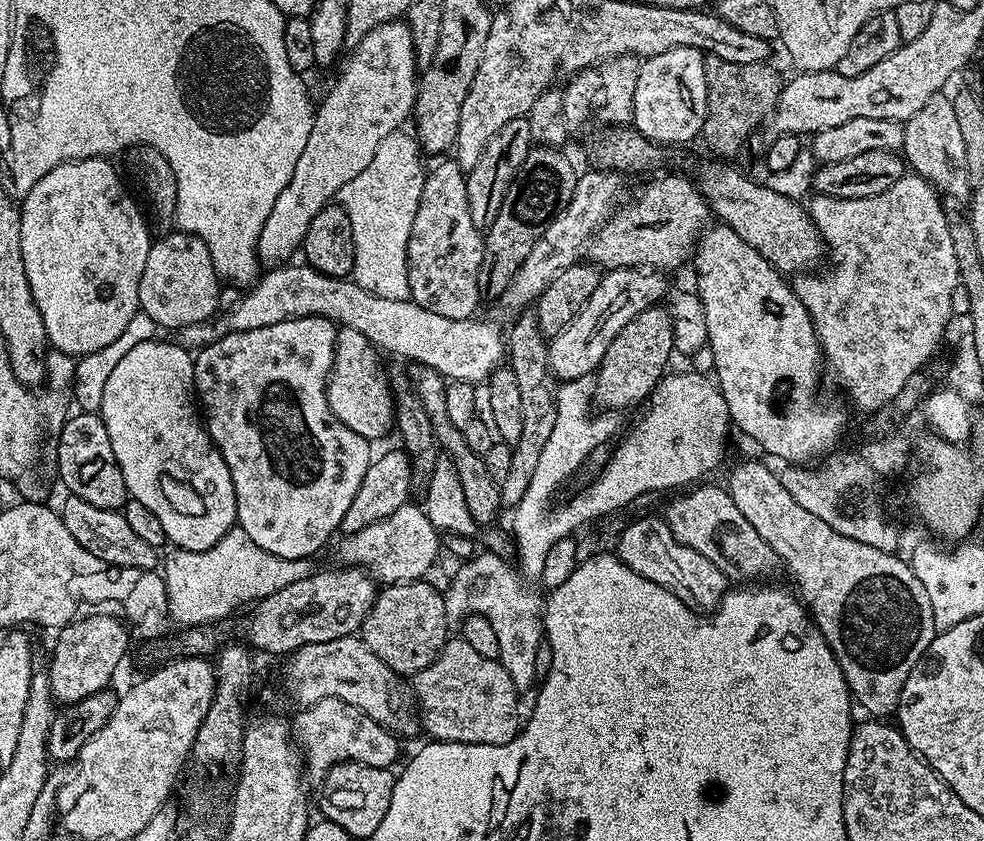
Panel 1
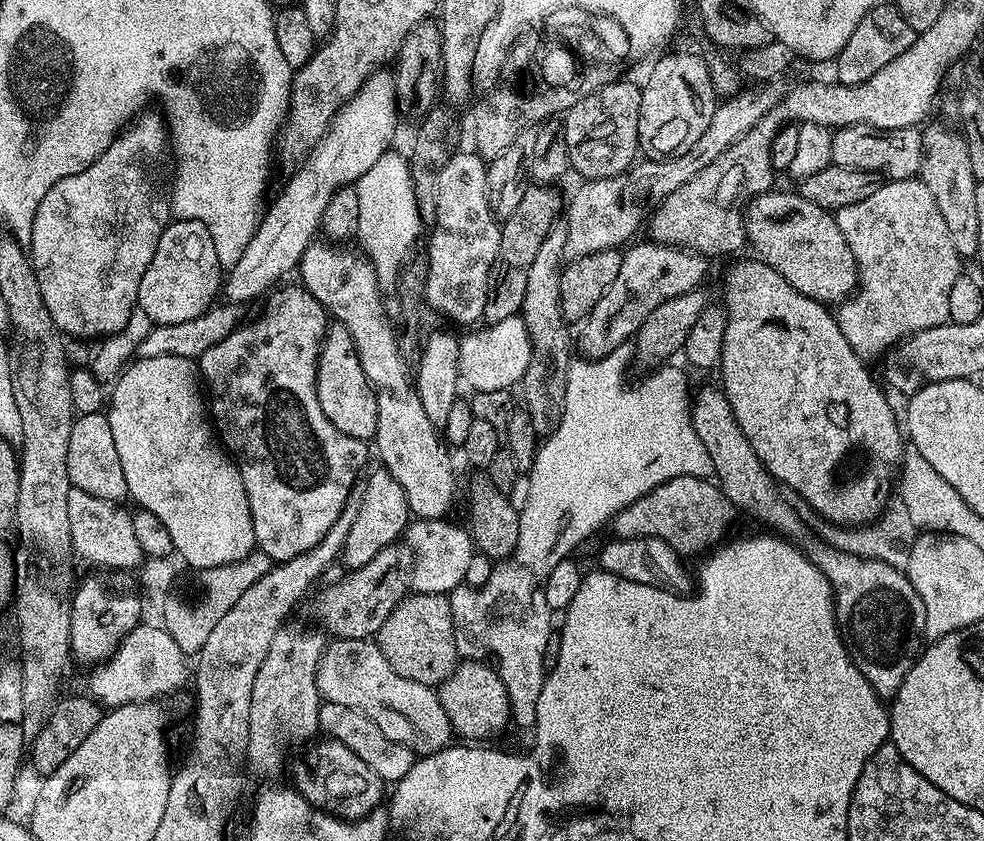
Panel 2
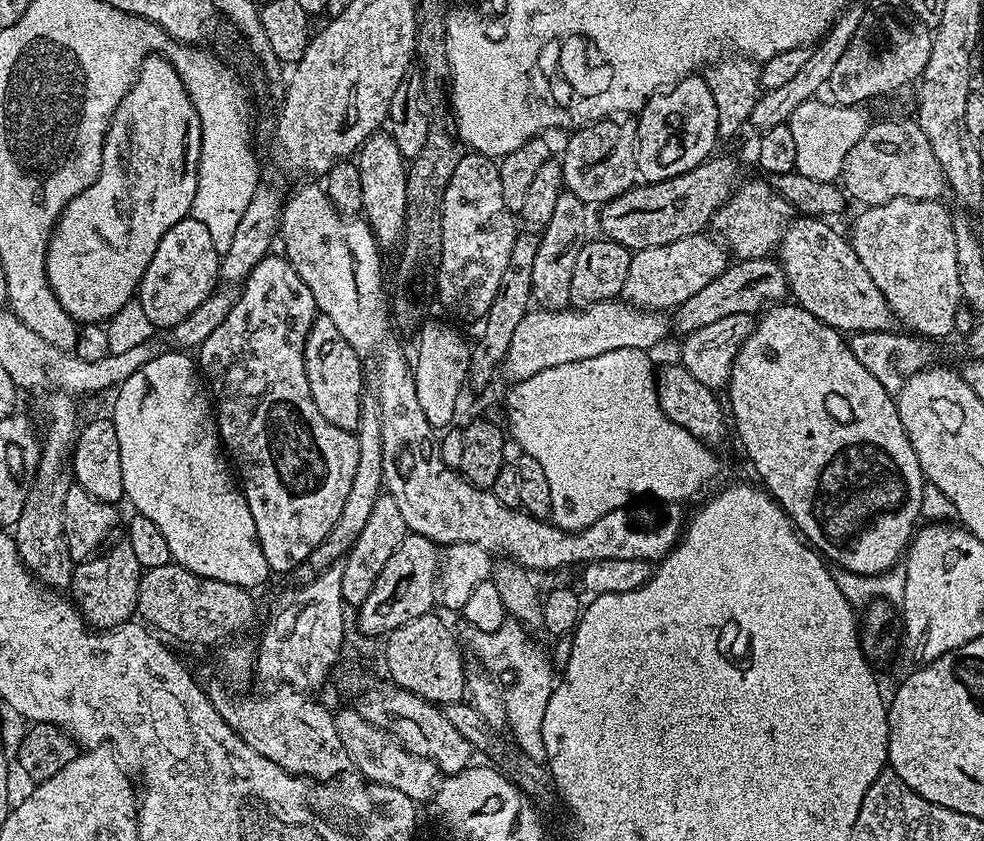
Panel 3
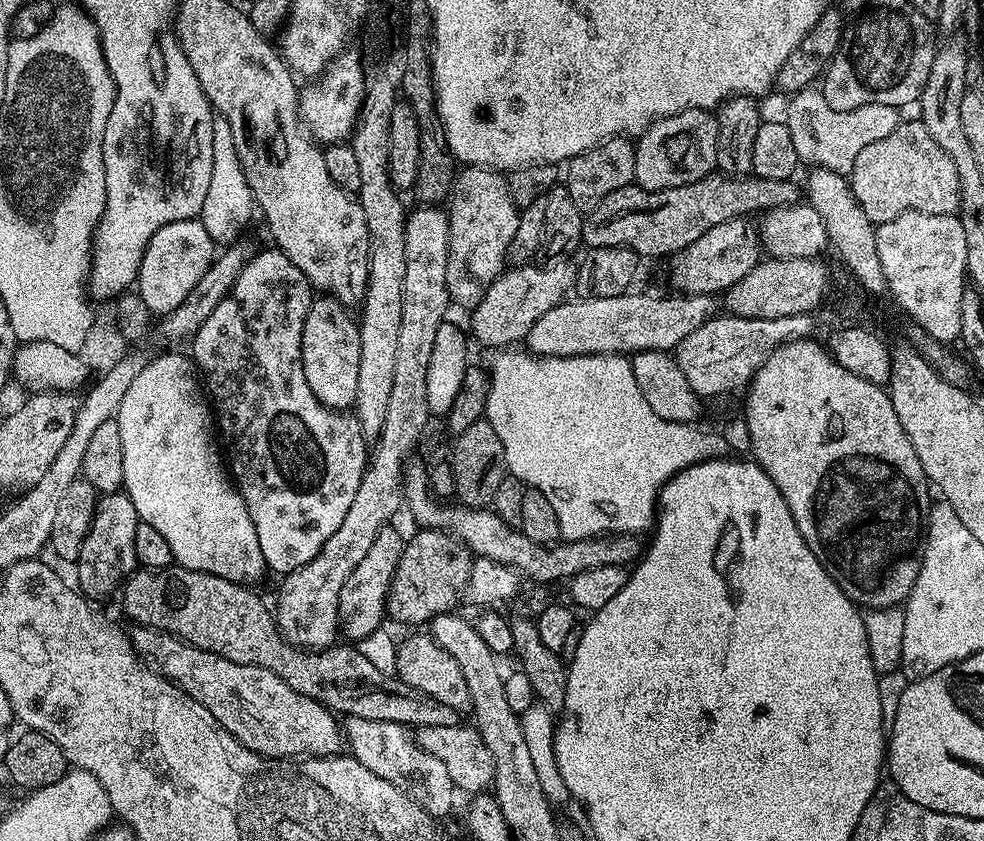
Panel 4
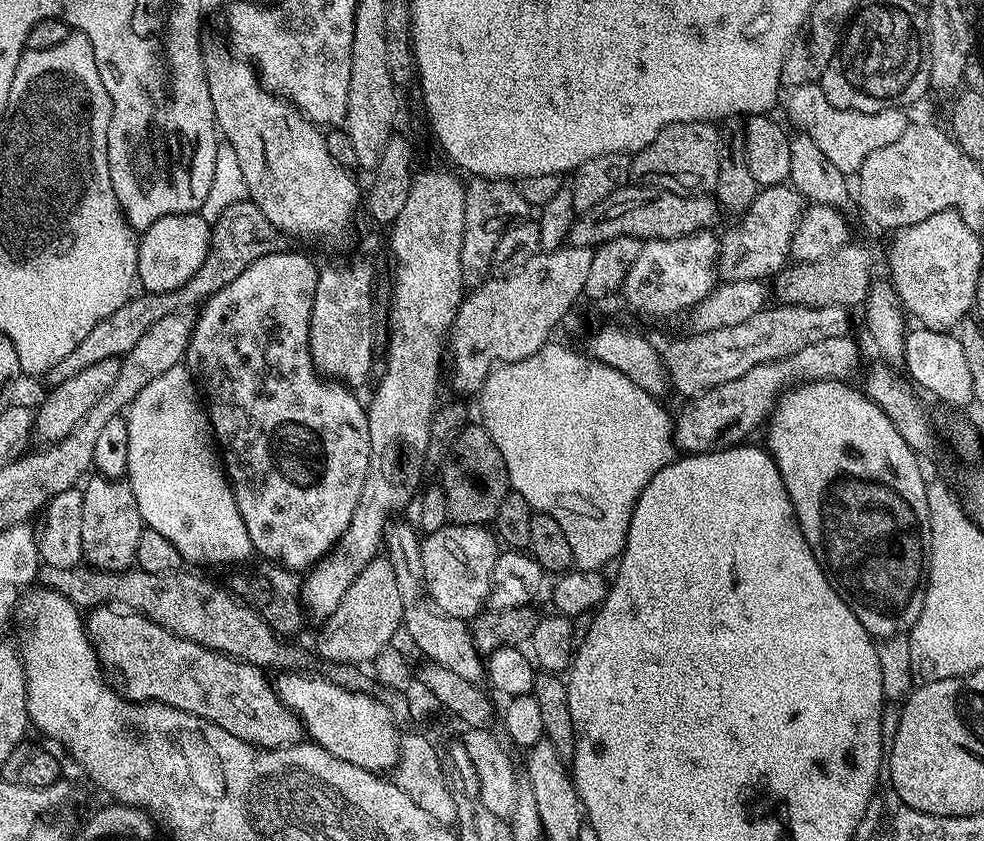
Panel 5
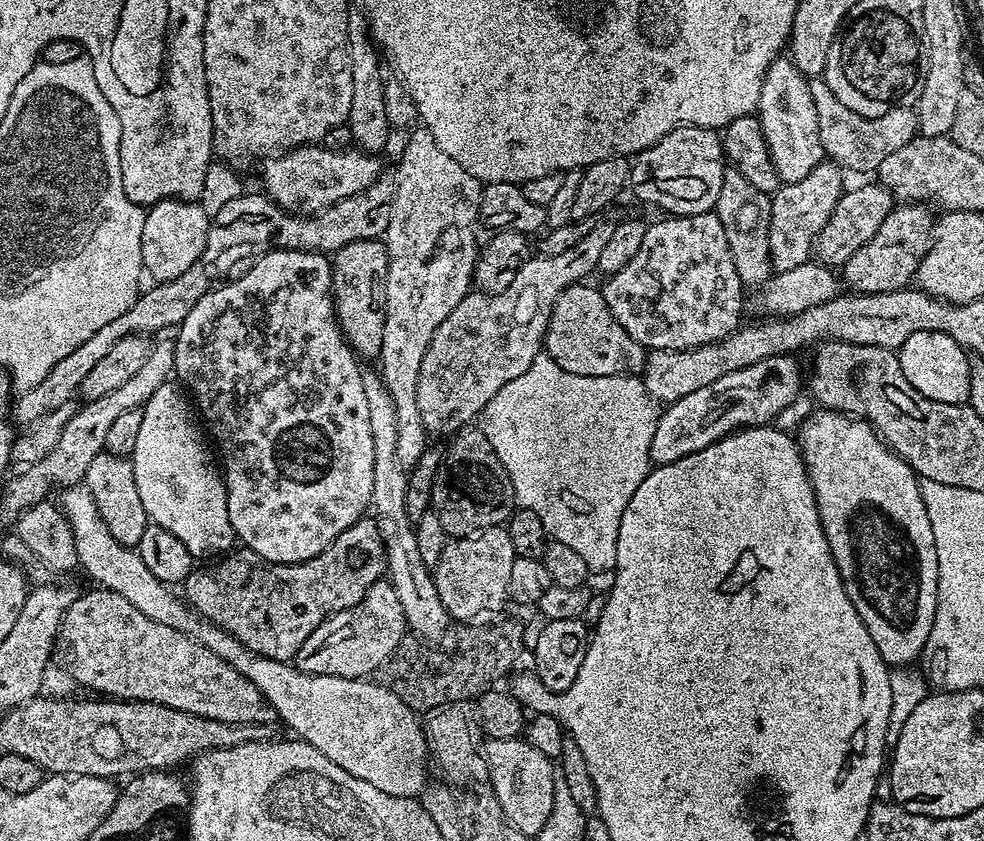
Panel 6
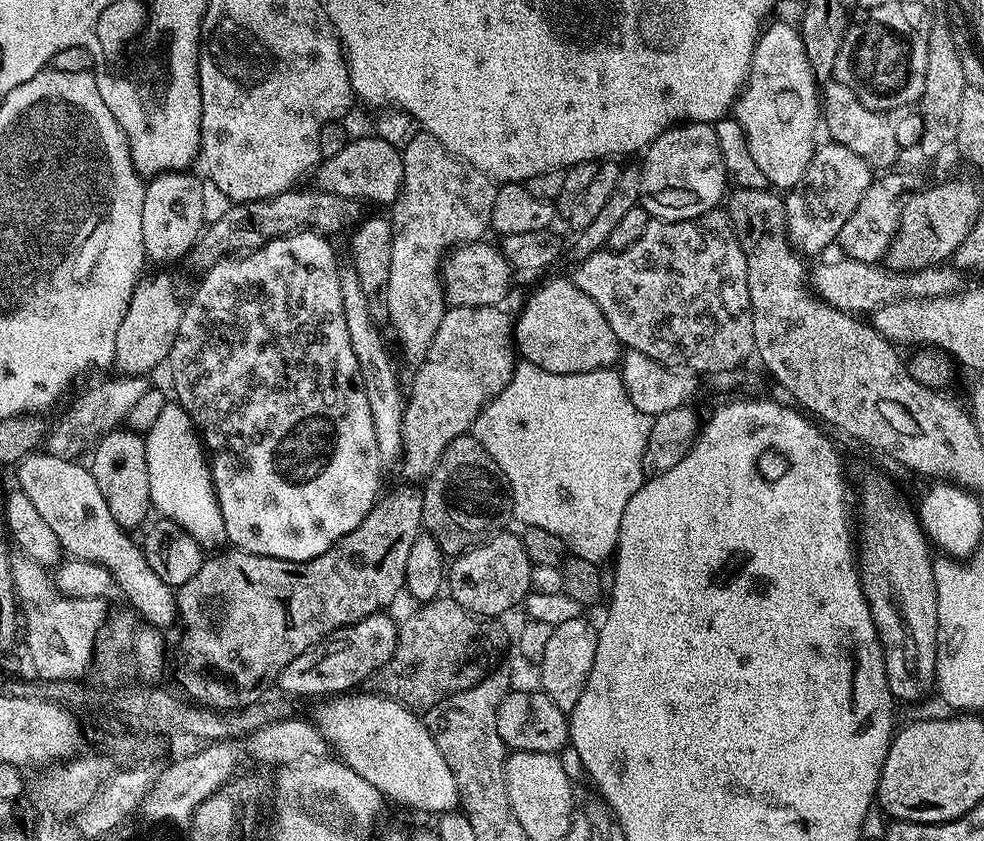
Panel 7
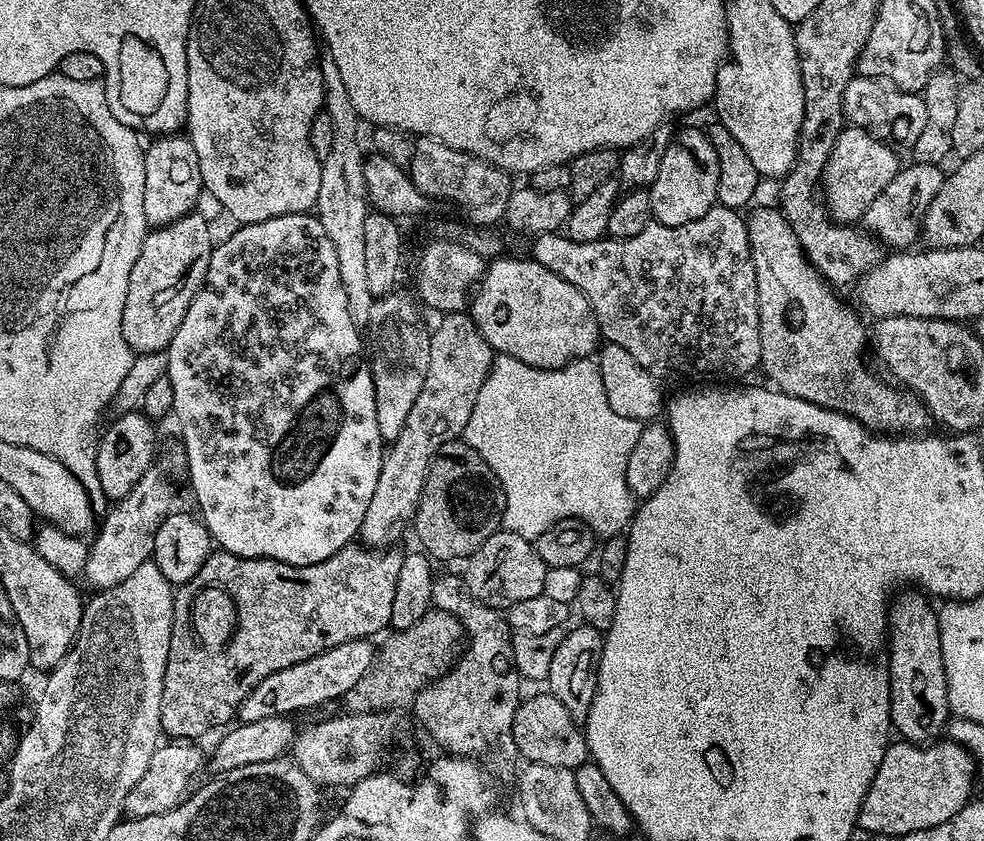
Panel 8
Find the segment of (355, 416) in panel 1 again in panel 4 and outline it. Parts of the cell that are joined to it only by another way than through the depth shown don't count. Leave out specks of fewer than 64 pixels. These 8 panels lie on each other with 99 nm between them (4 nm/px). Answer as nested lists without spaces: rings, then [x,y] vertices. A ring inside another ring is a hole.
[[[320,294],[313,299],[302,326],[302,370],[314,398],[327,408],[348,410],[355,405],[358,394],[358,361],[362,358],[360,325],[357,317],[331,294]]]

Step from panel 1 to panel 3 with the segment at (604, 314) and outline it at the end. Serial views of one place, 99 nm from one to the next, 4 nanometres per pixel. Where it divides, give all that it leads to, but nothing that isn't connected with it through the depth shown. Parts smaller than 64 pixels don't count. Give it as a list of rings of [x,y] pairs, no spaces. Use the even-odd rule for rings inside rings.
[[[706,235],[688,236],[670,245],[633,251],[623,299],[634,308],[646,308],[650,312],[664,314],[686,302],[686,298],[694,298],[694,294],[698,294],[698,290],[704,286],[710,286],[714,278],[723,274],[730,260],[721,241]]]

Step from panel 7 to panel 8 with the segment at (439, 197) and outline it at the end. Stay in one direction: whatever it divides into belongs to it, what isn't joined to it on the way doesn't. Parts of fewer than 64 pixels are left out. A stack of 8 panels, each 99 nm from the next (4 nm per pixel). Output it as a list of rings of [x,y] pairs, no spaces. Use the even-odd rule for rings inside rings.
[[[421,136],[416,140],[410,175],[414,186],[418,186],[418,190],[422,190],[425,196],[445,196],[446,199],[453,200],[469,217],[464,216],[473,225],[479,226],[492,226],[495,225],[495,220],[503,221],[506,202],[510,202],[514,187],[513,177],[501,168],[487,164],[485,160],[479,160],[462,150],[454,150],[431,136]]]

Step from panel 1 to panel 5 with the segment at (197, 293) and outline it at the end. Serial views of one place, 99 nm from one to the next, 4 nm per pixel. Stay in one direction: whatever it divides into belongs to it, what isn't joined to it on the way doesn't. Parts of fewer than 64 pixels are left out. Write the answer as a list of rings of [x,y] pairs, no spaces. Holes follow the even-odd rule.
[[[187,212],[158,218],[142,233],[136,249],[136,275],[145,293],[177,291],[202,266],[211,246],[212,229],[203,215]]]

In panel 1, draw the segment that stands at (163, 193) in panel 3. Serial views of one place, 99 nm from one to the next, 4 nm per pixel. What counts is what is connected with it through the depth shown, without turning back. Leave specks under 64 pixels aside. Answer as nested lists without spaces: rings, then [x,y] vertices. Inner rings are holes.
[[[91,156],[54,166],[50,174],[38,178],[38,182],[27,189],[25,196],[28,197],[23,197],[20,206],[22,262],[26,262],[26,278],[30,278],[30,290],[38,302],[48,343],[75,358],[110,346],[110,342],[126,330],[130,318],[140,311],[138,286],[154,239],[153,233],[148,233],[143,210],[124,189],[112,163],[111,159]]]

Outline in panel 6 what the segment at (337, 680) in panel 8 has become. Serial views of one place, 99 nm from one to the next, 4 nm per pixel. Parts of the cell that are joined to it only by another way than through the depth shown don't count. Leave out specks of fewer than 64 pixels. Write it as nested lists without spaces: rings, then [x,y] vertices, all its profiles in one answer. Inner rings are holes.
[[[387,579],[374,582],[370,590],[354,606],[328,616],[302,642],[294,664],[306,674],[337,675],[340,678],[361,679],[371,677],[375,668],[382,669],[389,663],[395,648],[406,635],[402,602]]]

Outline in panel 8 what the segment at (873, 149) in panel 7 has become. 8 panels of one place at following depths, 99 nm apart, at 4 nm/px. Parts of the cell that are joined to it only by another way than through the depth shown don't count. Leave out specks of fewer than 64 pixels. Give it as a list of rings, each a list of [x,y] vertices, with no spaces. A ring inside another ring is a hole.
[[[857,74],[844,91],[844,119],[851,127],[865,128],[885,142],[897,142],[908,136],[907,143],[914,145],[926,128],[926,102],[923,95],[903,92],[901,88],[874,76]]]

